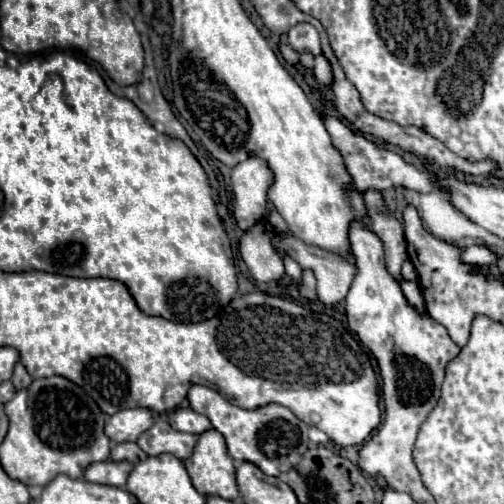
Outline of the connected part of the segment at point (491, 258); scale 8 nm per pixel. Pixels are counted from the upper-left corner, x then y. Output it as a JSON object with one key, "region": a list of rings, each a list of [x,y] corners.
{"region":[[[474,244],[470,248],[464,250],[462,254],[462,260],[468,262],[468,264],[478,264],[478,266],[484,266],[484,264],[496,264],[500,256],[496,252],[492,252],[488,246],[484,244]]]}

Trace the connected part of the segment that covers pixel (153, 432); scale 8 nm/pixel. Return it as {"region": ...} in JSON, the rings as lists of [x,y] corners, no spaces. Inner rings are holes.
{"region":[[[158,420],[150,430],[146,430],[146,434],[142,434],[138,438],[138,446],[148,456],[158,456],[158,454],[170,452],[180,460],[186,460],[192,454],[194,444],[196,444],[194,434],[178,432],[164,420]]]}

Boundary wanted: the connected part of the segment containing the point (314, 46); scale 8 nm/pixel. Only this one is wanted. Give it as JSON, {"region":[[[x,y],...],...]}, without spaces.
{"region":[[[302,22],[298,26],[294,26],[290,32],[288,32],[288,42],[290,46],[296,50],[296,52],[302,52],[302,50],[308,50],[312,54],[320,54],[320,38],[318,38],[318,32],[312,24],[308,22]]]}

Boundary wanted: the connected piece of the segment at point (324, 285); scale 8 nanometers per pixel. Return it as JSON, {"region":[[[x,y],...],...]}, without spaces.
{"region":[[[278,236],[274,246],[280,252],[288,252],[302,268],[314,270],[318,280],[318,298],[324,304],[336,304],[346,298],[354,282],[356,266],[350,266],[350,262],[342,262],[342,258],[338,258],[338,254],[330,254],[330,250],[306,246],[298,238]]]}

